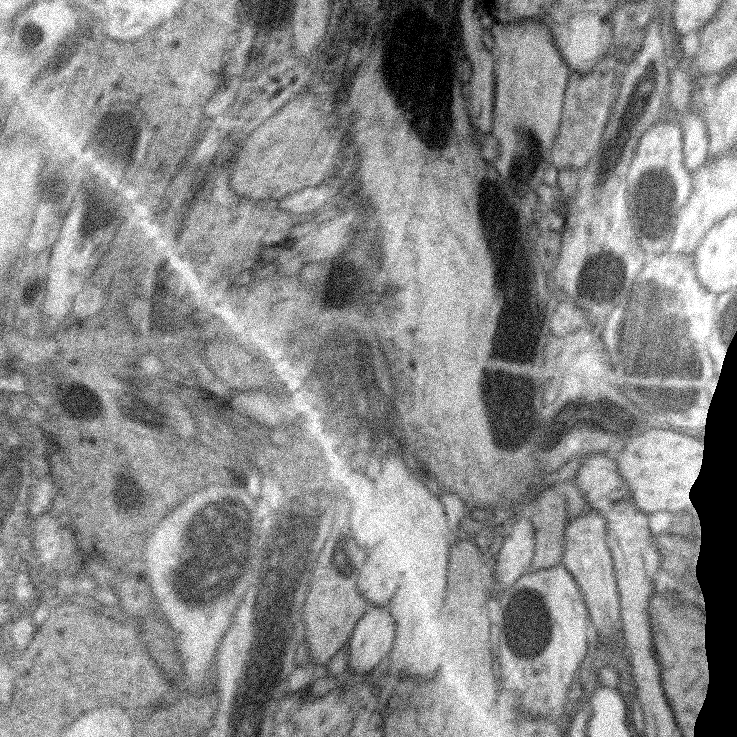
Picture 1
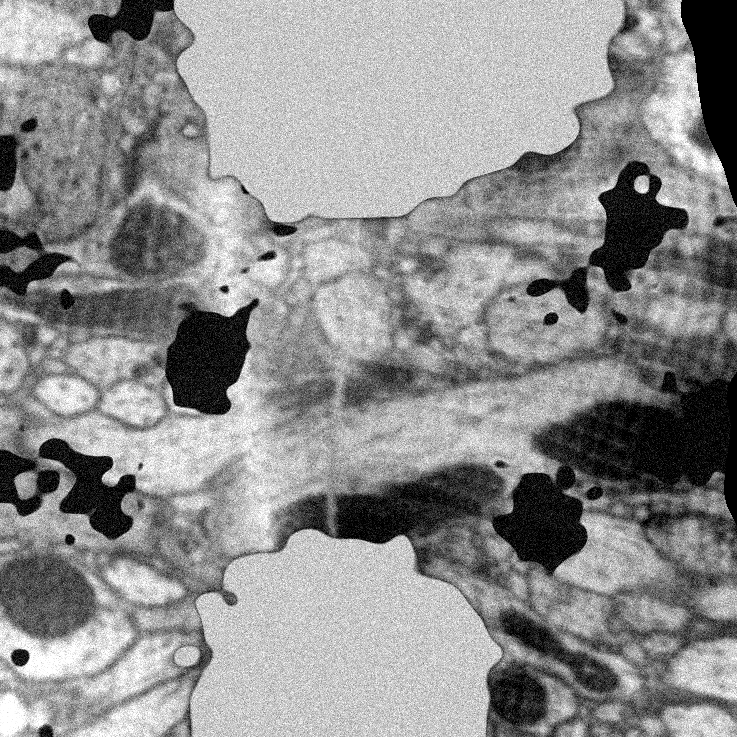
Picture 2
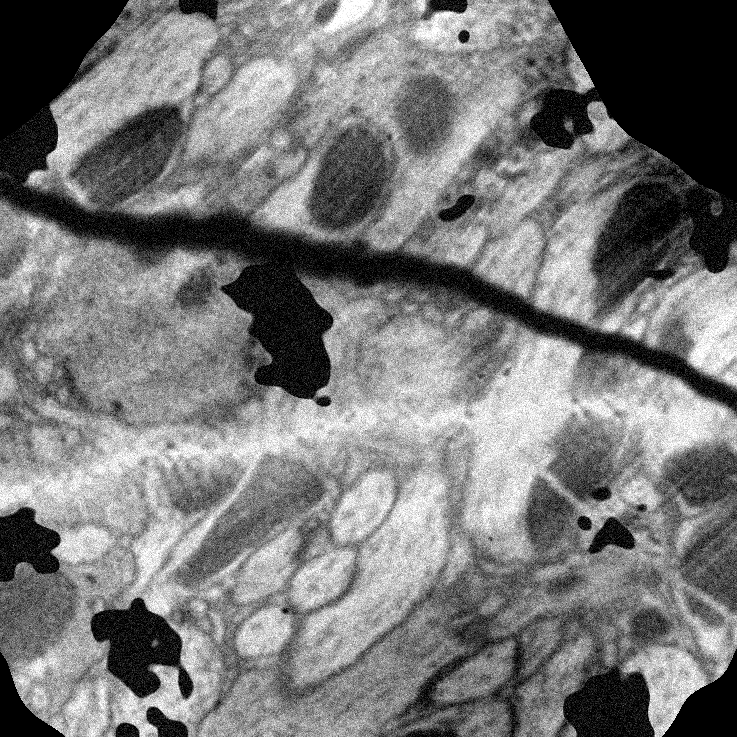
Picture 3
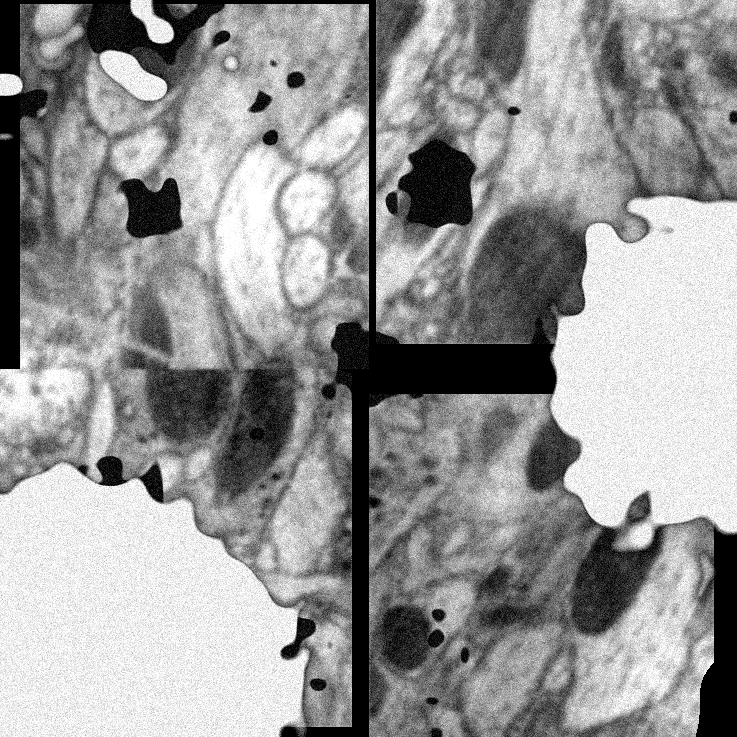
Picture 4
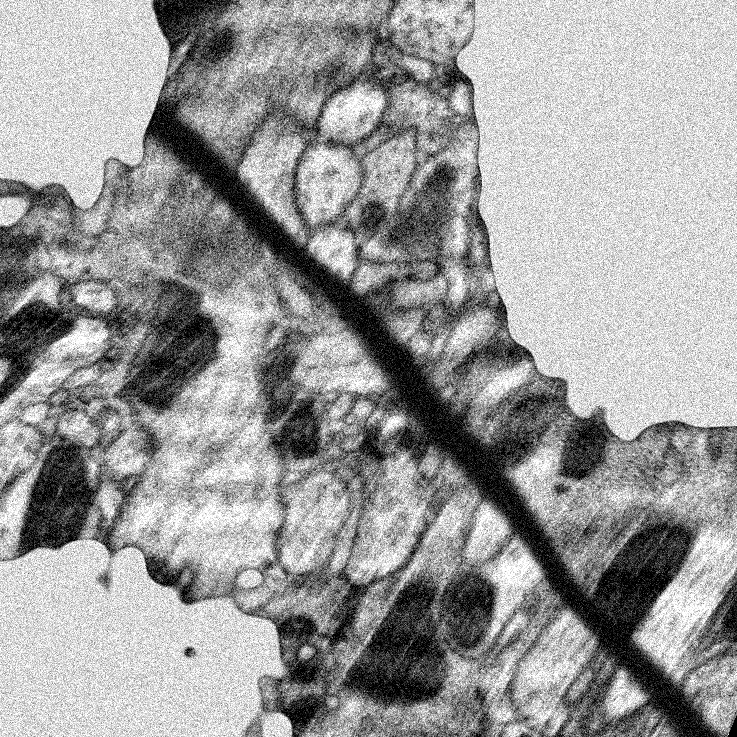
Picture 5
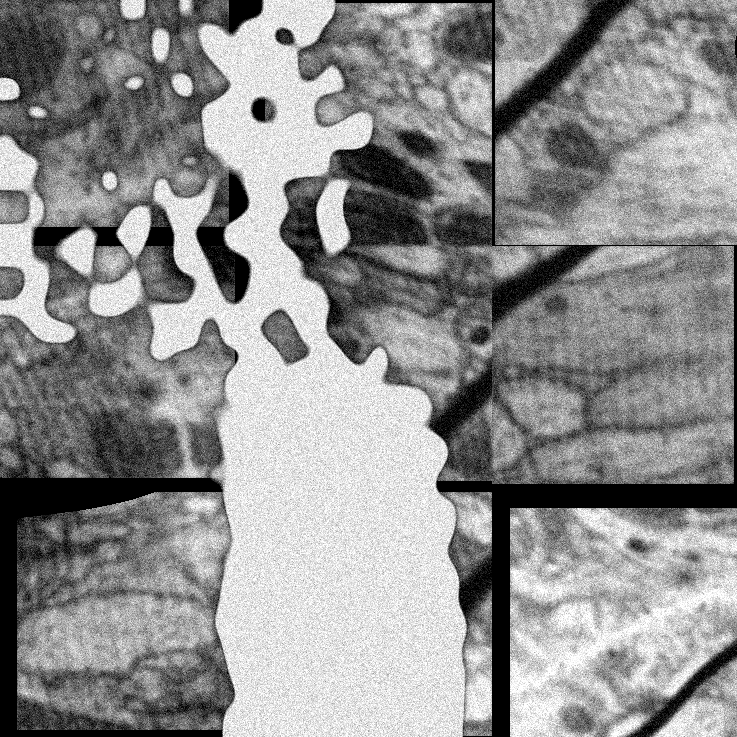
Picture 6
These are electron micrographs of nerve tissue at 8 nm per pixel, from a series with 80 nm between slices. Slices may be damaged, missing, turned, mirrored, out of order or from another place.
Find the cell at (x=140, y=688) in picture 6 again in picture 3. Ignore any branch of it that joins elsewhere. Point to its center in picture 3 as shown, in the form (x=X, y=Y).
(x=46, y=443)

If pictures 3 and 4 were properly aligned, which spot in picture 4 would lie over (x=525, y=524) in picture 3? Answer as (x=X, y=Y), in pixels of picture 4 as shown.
(x=164, y=294)

